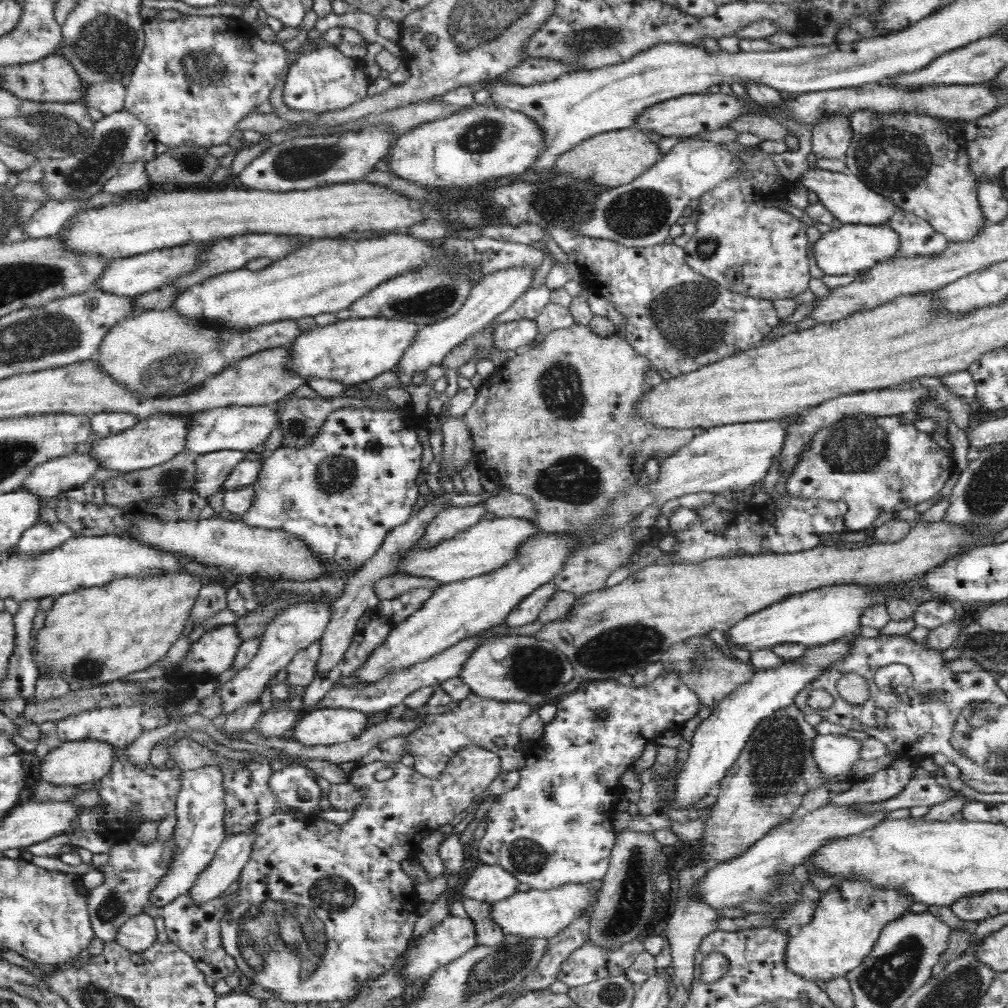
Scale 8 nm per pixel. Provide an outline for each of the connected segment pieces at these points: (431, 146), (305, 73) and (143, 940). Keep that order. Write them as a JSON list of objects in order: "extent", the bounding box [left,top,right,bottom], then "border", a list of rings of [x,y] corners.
[{"extent":[389,102,546,191],"border":[[[486,102],[461,108],[451,116],[434,120],[425,124],[418,124],[415,128],[400,134],[391,150],[389,167],[394,174],[402,179],[415,182],[420,186],[435,191],[436,188],[448,190],[470,190],[475,184],[492,182],[503,176],[518,176],[526,172],[534,164],[540,162],[540,156],[546,152],[546,136],[544,129],[524,112],[514,111],[507,107],[496,106]]]},{"extent":[284,47,371,114],"border":[[[320,47],[300,56],[291,64],[284,84],[284,103],[292,111],[317,114],[344,109],[367,98],[371,83],[363,59],[345,56],[336,47]]]},{"extent":[115,913,156,952],"border":[[[146,913],[136,914],[120,925],[115,940],[131,951],[142,952],[156,941],[154,919]]]}]

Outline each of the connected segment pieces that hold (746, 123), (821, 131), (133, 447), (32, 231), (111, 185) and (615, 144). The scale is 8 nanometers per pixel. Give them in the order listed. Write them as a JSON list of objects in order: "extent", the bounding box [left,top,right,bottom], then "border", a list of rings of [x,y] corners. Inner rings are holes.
[{"extent":[729,116,798,142],"border":[[[744,116],[736,122],[732,122],[729,128],[735,131],[749,132],[756,135],[760,142],[762,141],[784,141],[786,142],[787,136],[792,135],[798,138],[795,134],[792,134],[788,128],[785,128],[778,120],[767,116]]]},{"extent":[812,115,852,161],"border":[[[831,115],[813,127],[812,154],[817,159],[844,161],[852,141],[850,118]]]},{"extent":[89,412,201,472],"border":[[[156,412],[144,420],[139,420],[132,428],[108,438],[101,438],[93,442],[89,453],[103,468],[122,470],[122,472],[139,471],[164,464],[175,458],[186,449],[188,431],[191,429],[195,418],[201,412],[188,412],[188,414],[172,414]]]},{"extent":[19,201,84,239],"border":[[[46,201],[21,225],[19,230],[26,238],[36,239],[52,236],[61,232],[62,225],[73,216],[84,201]]]},{"extent":[102,162,148,194],"border":[[[144,162],[121,164],[116,176],[106,181],[102,191],[108,192],[108,194],[142,191],[144,184],[148,183],[144,164]]]},{"extent":[552,127,665,189],"border":[[[637,127],[624,128],[600,133],[580,142],[571,150],[564,152],[559,160],[556,160],[552,171],[569,172],[576,178],[591,180],[594,184],[611,189],[630,184],[648,169],[660,163],[660,160],[664,160],[665,154],[644,131]]]}]

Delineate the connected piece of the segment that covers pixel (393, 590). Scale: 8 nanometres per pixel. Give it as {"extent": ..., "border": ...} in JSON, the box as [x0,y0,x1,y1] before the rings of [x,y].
{"extent":[374,572,443,600],"border":[[[398,572],[378,580],[374,591],[378,599],[387,600],[397,598],[416,588],[428,588],[434,592],[443,586],[438,580]]]}

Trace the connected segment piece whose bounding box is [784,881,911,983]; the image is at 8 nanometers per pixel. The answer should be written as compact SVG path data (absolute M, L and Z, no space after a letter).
M834 882L818 903L812 920L789 937L784 963L794 975L816 983L844 978L872 952L884 925L906 915L910 904L900 892L868 886L868 882Z

